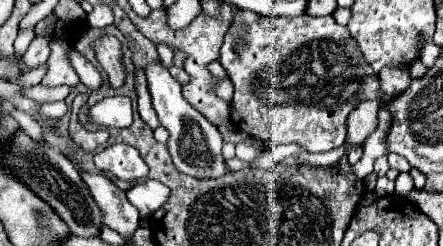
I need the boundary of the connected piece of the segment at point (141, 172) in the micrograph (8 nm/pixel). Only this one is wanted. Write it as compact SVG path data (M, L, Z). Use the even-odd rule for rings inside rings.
M110 144L94 154L94 164L100 172L114 174L120 180L138 181L148 176L148 164L136 148L126 144Z

